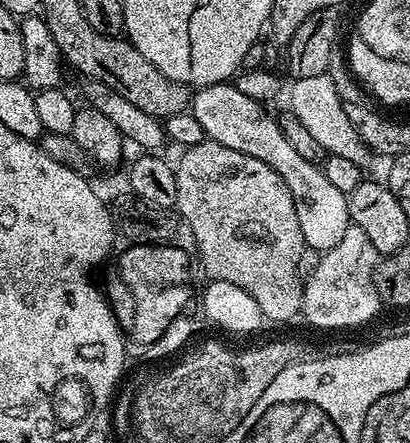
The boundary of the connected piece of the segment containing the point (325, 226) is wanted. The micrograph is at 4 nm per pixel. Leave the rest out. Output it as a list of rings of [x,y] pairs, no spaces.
[[[232,83],[203,85],[192,97],[192,112],[200,122],[200,127],[204,127],[209,140],[232,147],[232,151],[252,155],[252,159],[260,159],[280,175],[292,194],[303,244],[318,252],[326,252],[344,239],[346,230],[352,224],[348,195],[329,182],[319,164],[297,154],[297,150],[284,137],[279,120],[265,109],[263,102],[248,99],[248,95],[244,95]]]

